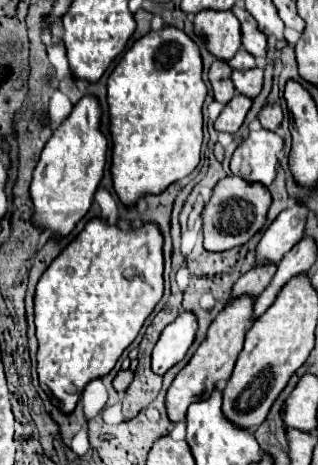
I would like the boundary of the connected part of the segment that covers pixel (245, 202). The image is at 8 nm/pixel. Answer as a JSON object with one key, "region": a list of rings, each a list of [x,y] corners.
{"region":[[[228,175],[214,185],[214,193],[202,211],[204,227],[204,249],[226,251],[248,243],[266,223],[266,213],[272,203],[268,189],[260,183],[248,183],[242,177]]]}

